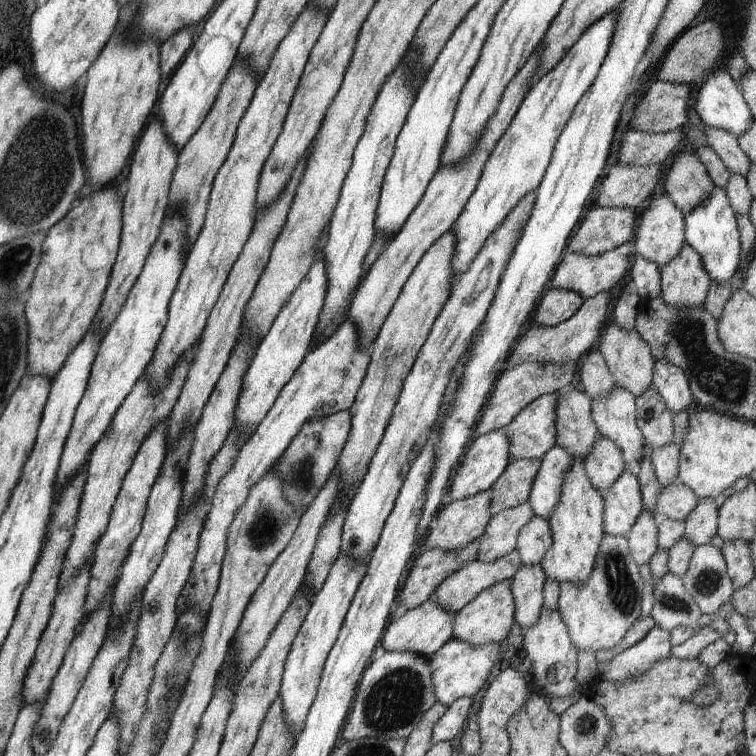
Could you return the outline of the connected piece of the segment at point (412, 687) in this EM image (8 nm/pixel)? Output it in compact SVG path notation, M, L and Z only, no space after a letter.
M385 651L378 660L370 662L359 680L358 690L352 704L352 711L345 720L342 736L347 741L356 739L406 739L418 726L424 713L437 701L433 693L432 673L429 658L413 652Z

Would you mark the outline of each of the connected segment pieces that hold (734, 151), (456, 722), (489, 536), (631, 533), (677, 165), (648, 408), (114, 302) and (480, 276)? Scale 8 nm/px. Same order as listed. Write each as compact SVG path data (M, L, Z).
M706 125L704 129L707 144L720 157L726 168L731 173L739 174L745 178L752 162L740 148L737 138L725 130L710 125Z
M459 698L446 709L442 718L433 726L431 734L433 744L452 741L464 728L472 702L472 698Z
M528 502L492 515L482 533L476 560L489 563L509 555L517 548L520 529L533 516Z
M642 509L632 528L627 532L629 549L638 566L648 563L659 547L657 523L659 516L651 515L648 509Z
M678 153L665 172L665 193L684 213L696 208L714 186L696 154Z
M650 388L639 394L637 404L637 427L644 435L645 444L655 449L672 443L674 438L673 414L660 393Z
M158 119L150 122L139 141L135 146L136 152L133 153L130 172L128 172L128 191L121 202L120 246L100 308L92 321L91 330L98 335L105 335L116 320L160 234L161 224L165 221L172 175L179 157L179 152L169 143Z
M532 191L516 205L506 220L486 239L478 256L474 257L466 272L454 280L451 293L430 329L410 374L405 378L384 436L347 510L341 536L341 554L352 561L361 561L367 565L371 559L372 551L394 508L407 472L422 450L436 422L442 395L446 390L452 369L466 347L470 347L474 331L478 331L485 320L502 273L520 238L520 232L529 219L535 198L536 193Z

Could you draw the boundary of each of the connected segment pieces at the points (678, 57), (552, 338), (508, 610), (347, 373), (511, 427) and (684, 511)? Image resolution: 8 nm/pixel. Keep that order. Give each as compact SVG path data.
M716 22L689 26L674 39L666 50L656 72L656 80L672 84L687 83L700 86L707 74L714 70L715 61L723 49L723 35Z
M604 292L585 299L582 306L568 320L553 327L532 326L527 332L518 337L512 345L509 357L506 359L504 370L511 369L522 363L576 363L591 347L596 346L599 334L607 324L607 306L613 298L612 292Z
M511 579L503 580L479 592L466 606L453 613L453 638L464 641L471 647L500 643L510 632L515 619L515 600L511 589Z
M346 318L329 339L307 353L254 434L241 446L234 464L215 488L209 513L200 531L190 576L181 592L187 607L177 615L174 635L203 632L212 599L219 587L221 566L227 551L227 534L238 510L246 502L252 487L273 468L307 420L349 410L371 362L370 348L370 345L359 344L356 327Z
M559 394L538 397L505 426L510 461L541 459L556 445L555 408Z
M674 481L661 487L656 499L656 514L683 522L698 504L698 499L697 494L689 486Z

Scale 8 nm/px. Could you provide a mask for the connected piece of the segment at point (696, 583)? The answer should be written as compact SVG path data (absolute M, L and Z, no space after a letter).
M711 543L695 547L690 559L690 566L681 579L683 580L684 588L687 588L690 596L692 596L694 602L700 607L703 614L714 616L722 605L730 602L734 592L723 554Z

